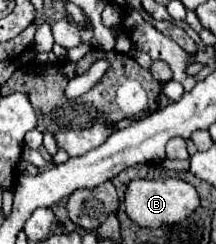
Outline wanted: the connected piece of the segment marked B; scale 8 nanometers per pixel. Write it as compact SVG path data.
M133 180L125 192L125 208L129 218L139 226L161 228L185 220L199 206L199 194L191 184L181 180Z

